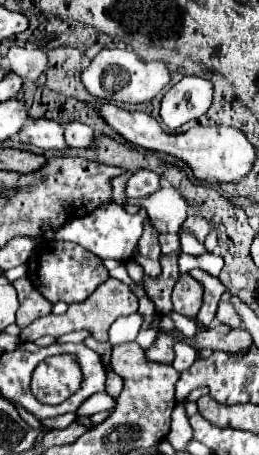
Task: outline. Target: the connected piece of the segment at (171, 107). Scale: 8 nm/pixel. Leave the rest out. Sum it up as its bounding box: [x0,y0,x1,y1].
[161,76,213,130]

